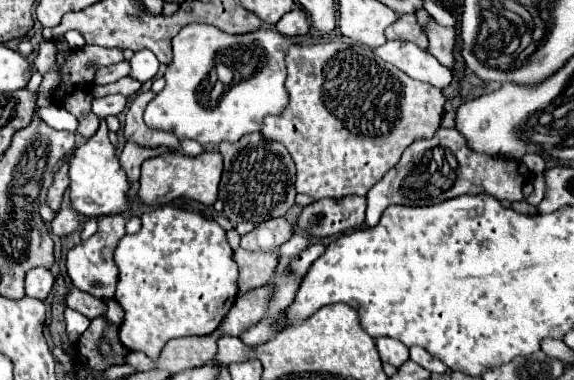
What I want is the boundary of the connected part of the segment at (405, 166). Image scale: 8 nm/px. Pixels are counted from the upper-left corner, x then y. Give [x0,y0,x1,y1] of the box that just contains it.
[365,129,531,227]

